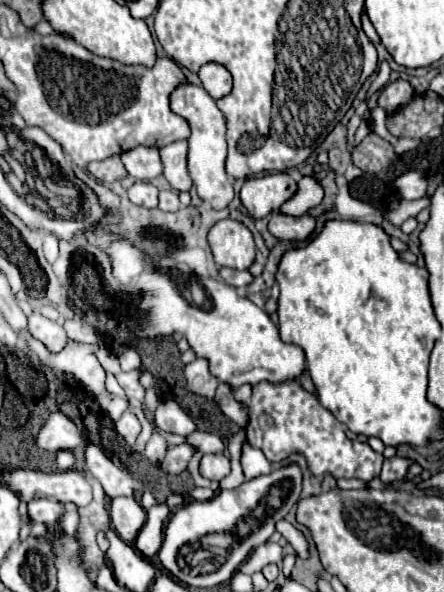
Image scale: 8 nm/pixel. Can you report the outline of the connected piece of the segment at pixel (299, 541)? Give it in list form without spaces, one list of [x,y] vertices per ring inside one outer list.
[[[278,521],[276,523],[276,531],[280,531],[286,539],[288,539],[288,543],[294,547],[294,551],[296,551],[296,557],[300,557],[300,559],[308,559],[310,557],[310,545],[308,545],[308,539],[304,537],[304,533],[302,531],[298,531],[292,523],[288,523],[288,521]]]

